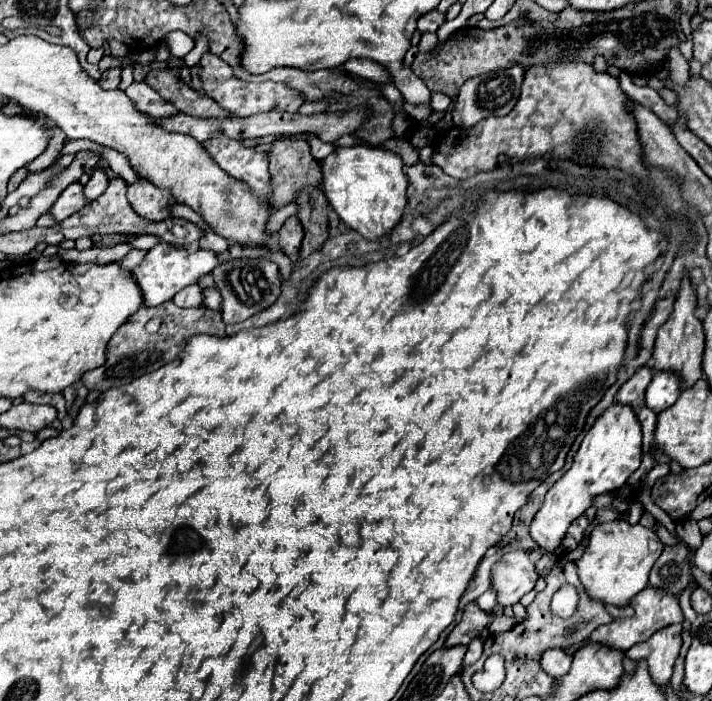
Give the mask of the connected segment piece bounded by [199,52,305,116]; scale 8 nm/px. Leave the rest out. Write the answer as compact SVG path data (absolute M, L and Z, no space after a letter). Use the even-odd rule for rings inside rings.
M205 52L201 56L201 70L199 70L201 86L207 96L211 96L221 108L229 110L233 116L253 116L259 112L269 112L269 110L283 110L283 112L297 112L299 106L305 102L299 92L291 90L289 86L283 86L279 82L245 82L235 78L231 66L223 62L219 56Z

